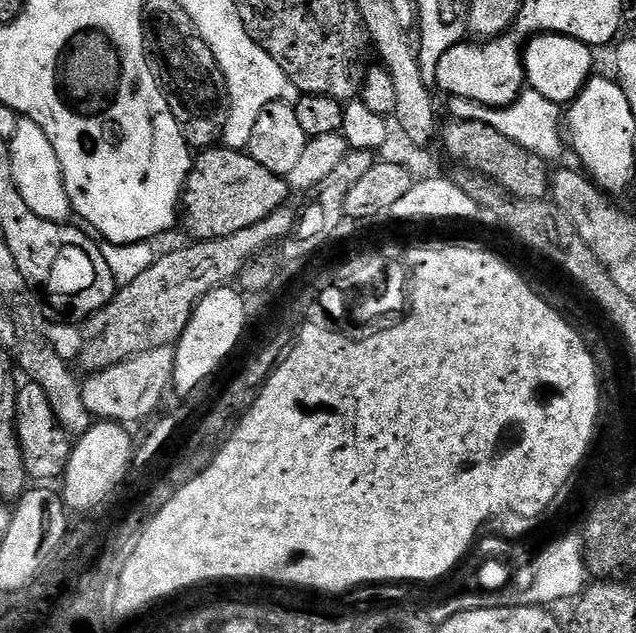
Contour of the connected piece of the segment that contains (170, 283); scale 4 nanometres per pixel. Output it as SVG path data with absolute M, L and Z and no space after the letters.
M284 207L273 211L273 215L265 215L261 223L245 227L245 231L233 231L233 235L212 241L195 241L164 257L163 254L156 256L149 271L122 286L115 298L86 322L81 365L91 373L99 373L145 351L174 346L199 301L209 295L209 291L230 286L257 254L272 248L274 241L290 238L295 232L296 220L296 210Z

